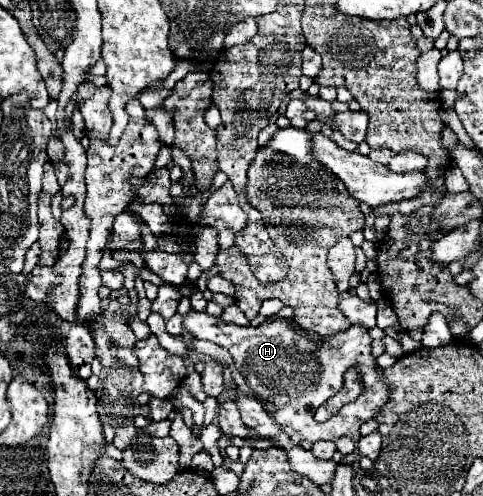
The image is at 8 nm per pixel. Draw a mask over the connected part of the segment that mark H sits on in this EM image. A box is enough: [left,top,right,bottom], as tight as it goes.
[183,308,389,444]

